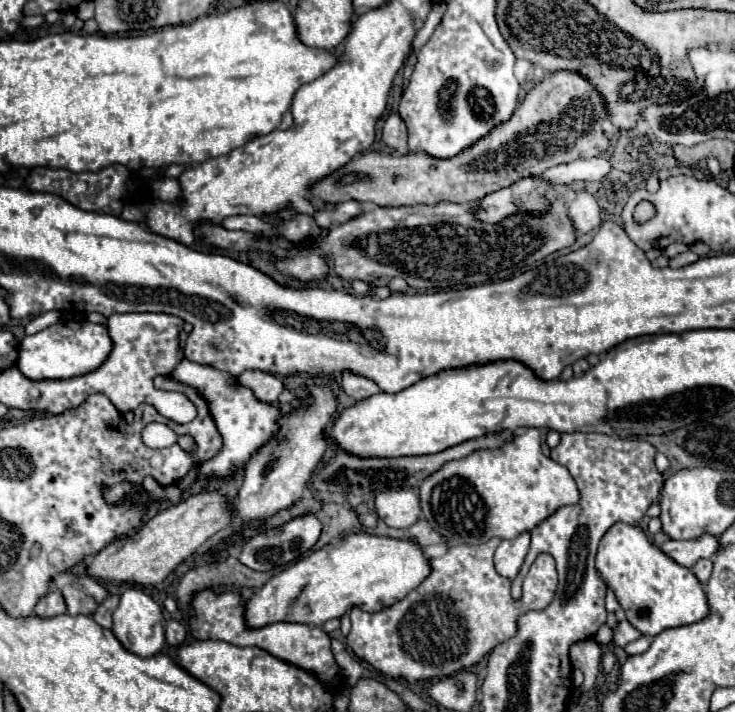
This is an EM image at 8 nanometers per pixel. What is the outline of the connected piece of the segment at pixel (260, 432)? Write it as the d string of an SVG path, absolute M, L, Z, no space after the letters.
M182 359L178 363L178 367L172 371L172 377L180 383L196 387L202 393L202 397L208 401L214 423L216 423L216 427L218 427L218 431L224 439L222 451L214 459L200 465L200 469L198 469L200 479L210 479L210 477L226 479L226 477L232 477L238 471L244 471L246 463L266 443L270 443L270 439L274 437L274 431L278 431L280 407L256 399L256 395L248 387L232 385L236 381L234 375L218 371L214 367L206 367L206 365L198 365L198 363L192 363L188 359Z

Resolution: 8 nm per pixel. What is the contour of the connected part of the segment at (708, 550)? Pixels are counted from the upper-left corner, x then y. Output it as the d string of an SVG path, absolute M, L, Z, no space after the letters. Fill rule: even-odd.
M702 535L696 541L666 541L660 545L660 549L678 565L682 567L692 567L698 559L712 557L718 549L718 539L712 535Z

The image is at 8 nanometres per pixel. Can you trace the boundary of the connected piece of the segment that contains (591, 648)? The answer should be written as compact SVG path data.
M586 639L586 641L578 641L574 643L569 650L569 657L572 667L578 667L582 673L584 673L584 683L580 687L580 695L590 691L596 683L596 675L600 671L600 662L602 658L602 647L592 641L592 639Z

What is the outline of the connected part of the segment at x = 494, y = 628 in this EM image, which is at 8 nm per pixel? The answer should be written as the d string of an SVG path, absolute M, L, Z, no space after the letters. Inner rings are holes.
M490 539L482 545L454 545L450 547L442 557L430 559L430 575L414 589L410 591L402 601L388 607L388 611L376 611L366 613L358 607L350 611L352 629L346 637L348 647L356 653L358 659L370 663L378 673L404 679L408 683L416 683L430 677L446 677L454 671L466 669L470 665L476 665L484 655L488 655L498 643L514 637L518 633L518 615L524 615L526 611L542 611L546 609L556 591L556 563L552 555L538 555L534 565L530 567L530 573L524 579L524 595L516 601L510 597L510 583L506 577L500 577L494 569L492 557L498 547L500 539Z

